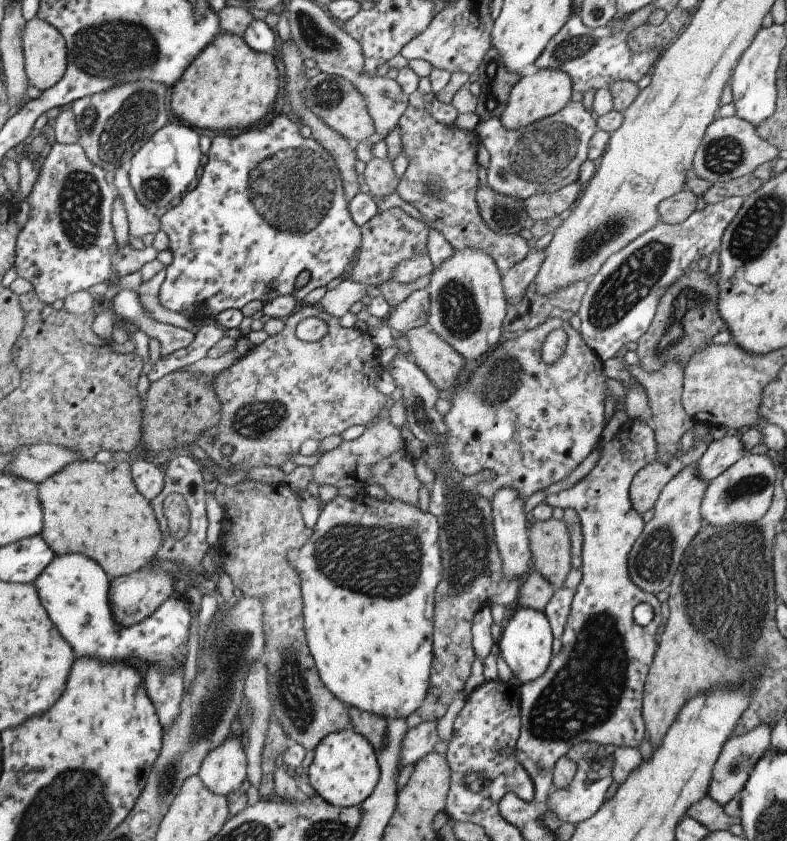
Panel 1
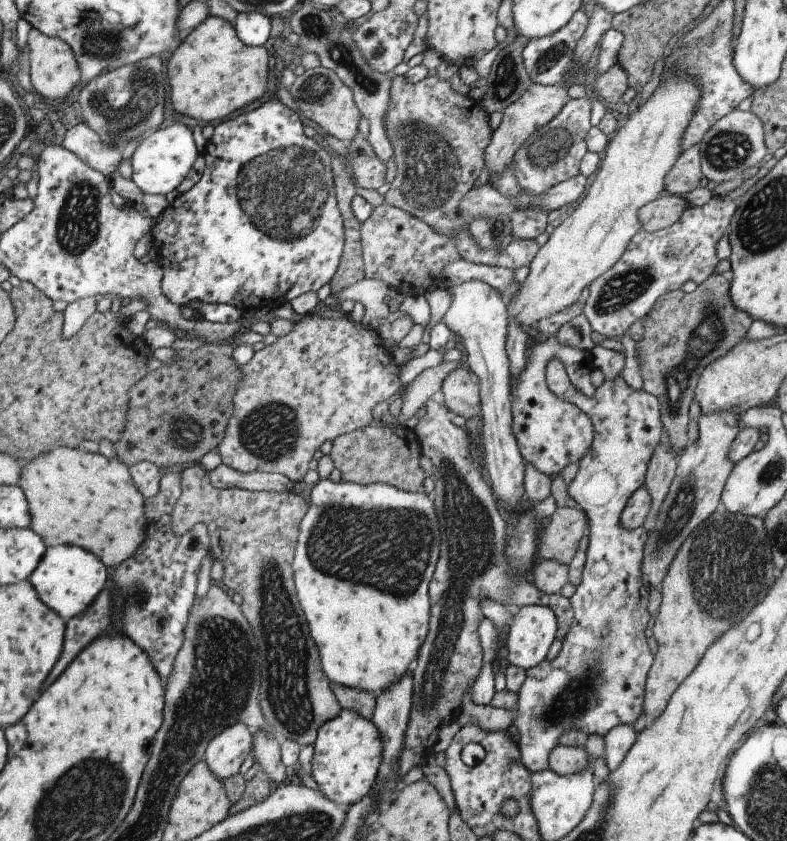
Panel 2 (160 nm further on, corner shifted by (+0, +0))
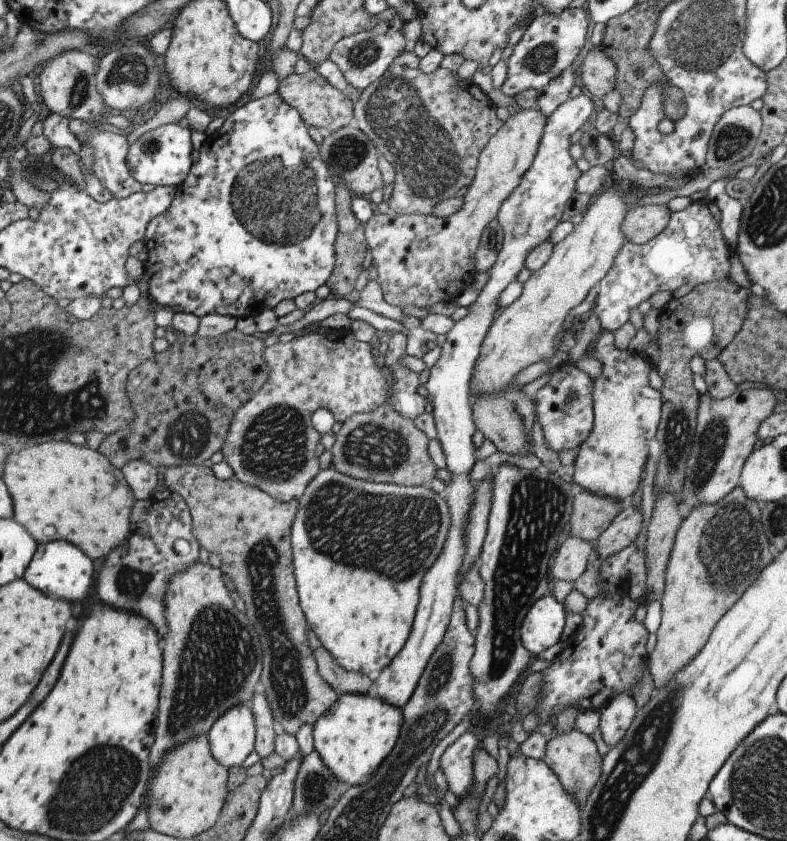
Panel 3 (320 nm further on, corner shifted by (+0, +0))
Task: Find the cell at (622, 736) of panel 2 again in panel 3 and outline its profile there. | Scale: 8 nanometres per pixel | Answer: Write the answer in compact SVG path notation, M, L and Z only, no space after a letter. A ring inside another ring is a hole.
M617 694L609 698L609 704L605 704L605 708L599 710L599 732L609 748L625 736L635 712L634 701L627 694Z

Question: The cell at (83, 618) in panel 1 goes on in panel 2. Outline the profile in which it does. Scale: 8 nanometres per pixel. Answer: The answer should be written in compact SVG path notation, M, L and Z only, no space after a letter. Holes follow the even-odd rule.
M67 545L47 547L40 566L29 579L39 598L43 598L51 610L59 610L63 618L80 614L90 606L91 600L97 596L97 592L101 592L106 580L107 572L102 562L77 546Z

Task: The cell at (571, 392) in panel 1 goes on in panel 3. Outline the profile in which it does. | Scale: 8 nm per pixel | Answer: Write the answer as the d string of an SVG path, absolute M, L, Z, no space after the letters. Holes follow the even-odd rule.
M572 363L559 364L549 374L549 380L535 392L532 401L534 417L537 418L545 446L555 454L563 450L577 452L579 446L589 438L593 428L591 390L593 380Z

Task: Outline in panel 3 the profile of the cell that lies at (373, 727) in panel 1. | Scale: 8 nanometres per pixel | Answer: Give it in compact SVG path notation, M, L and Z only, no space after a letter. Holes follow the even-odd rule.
M307 627L307 642L313 654L317 674L333 691L340 694L367 694L369 689L369 678L363 674L347 672L337 666L337 662L327 654L327 650L319 644L317 636Z

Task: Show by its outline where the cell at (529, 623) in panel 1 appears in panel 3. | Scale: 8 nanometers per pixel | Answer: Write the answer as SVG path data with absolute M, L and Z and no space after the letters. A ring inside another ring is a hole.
M539 598L527 610L520 625L519 640L533 658L558 641L565 625L563 606L553 598Z

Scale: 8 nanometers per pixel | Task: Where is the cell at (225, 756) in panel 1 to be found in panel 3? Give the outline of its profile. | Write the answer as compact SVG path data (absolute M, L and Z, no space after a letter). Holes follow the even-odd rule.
M248 705L225 710L206 734L209 752L217 764L229 769L239 766L253 751L254 724Z

